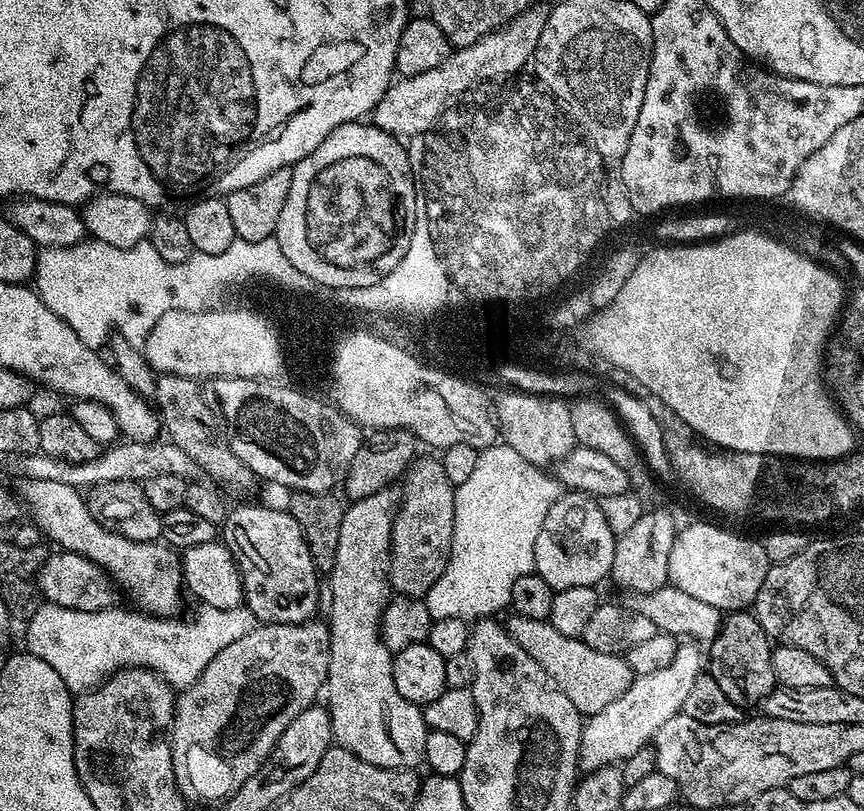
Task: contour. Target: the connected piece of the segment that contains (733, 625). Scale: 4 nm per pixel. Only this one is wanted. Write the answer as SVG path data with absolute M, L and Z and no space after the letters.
M733 610L723 617L718 634L710 641L706 656L712 659L710 674L718 686L722 686L722 694L730 698L730 702L747 706L755 702L762 702L766 694L770 694L777 687L772 666L773 645L768 635L762 630L755 615L748 610Z

